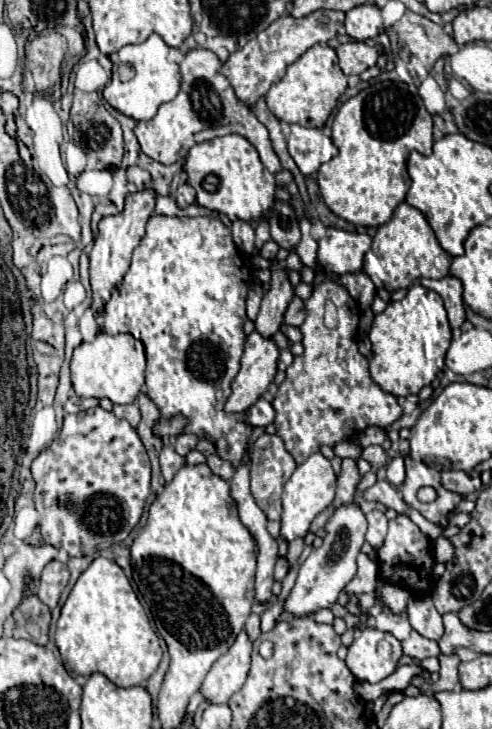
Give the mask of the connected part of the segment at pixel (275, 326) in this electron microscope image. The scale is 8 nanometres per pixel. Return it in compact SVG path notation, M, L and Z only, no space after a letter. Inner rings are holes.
M272 260L270 272L272 272L270 290L262 300L260 314L254 322L256 330L262 336L274 336L280 330L284 322L284 312L294 298L294 286L288 280L288 268L282 266L278 260Z

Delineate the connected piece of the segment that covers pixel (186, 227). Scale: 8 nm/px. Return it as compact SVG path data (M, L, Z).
M154 214L148 224L146 224L146 234L144 238L140 240L140 244L136 246L134 254L132 254L132 264L128 268L128 272L124 274L122 278L122 284L120 288L114 288L112 290L112 296L110 300L106 302L104 306L104 330L108 334L120 334L120 332L126 332L132 334L134 338L142 340L144 344L144 350L146 350L146 386L148 386L148 396L150 400L156 404L156 408L160 410L160 416L162 420L170 420L174 416L184 416L188 420L188 426L184 426L184 434L196 434L198 438L206 438L210 440L214 446L216 446L216 454L230 462L232 468L240 468L242 466L242 460L244 460L244 454L252 450L252 442L250 442L250 434L252 434L252 426L248 426L244 420L246 420L246 410L244 412L238 412L238 414L228 414L224 410L224 404L228 400L228 396L232 394L232 382L240 370L240 358L242 358L242 352L244 352L244 342L246 342L246 334L244 334L244 322L248 320L246 316L246 292L248 292L248 284L250 284L250 276L246 274L246 264L242 262L242 256L240 252L236 250L234 242L232 242L232 232L230 228L226 228L220 220L216 218L206 218L206 216L200 216L200 218L188 218L188 216L158 216Z

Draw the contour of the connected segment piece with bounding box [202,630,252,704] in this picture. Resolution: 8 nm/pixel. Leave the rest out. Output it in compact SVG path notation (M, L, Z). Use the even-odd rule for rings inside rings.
M242 630L230 650L214 662L202 684L202 694L212 704L226 704L230 696L244 686L250 670L250 654L252 640L248 638L246 630Z

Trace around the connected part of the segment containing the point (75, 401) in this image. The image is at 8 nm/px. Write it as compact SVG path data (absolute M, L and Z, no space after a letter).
M76 394L68 398L68 402L64 404L64 410L66 412L80 412L80 410L86 410L86 408L94 408L98 406L98 400L96 398L78 398Z

